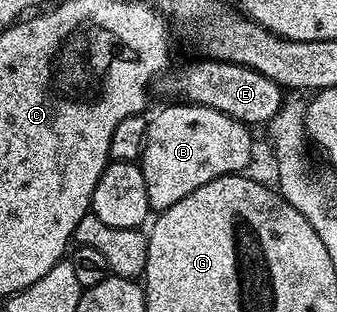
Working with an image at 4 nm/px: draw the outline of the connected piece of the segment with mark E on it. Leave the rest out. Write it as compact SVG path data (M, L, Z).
M201 60L194 62L187 69L175 68L161 78L160 85L162 84L163 91L170 96L167 98L182 98L192 105L207 105L247 127L265 126L278 114L284 100L284 90L272 78L231 61Z

